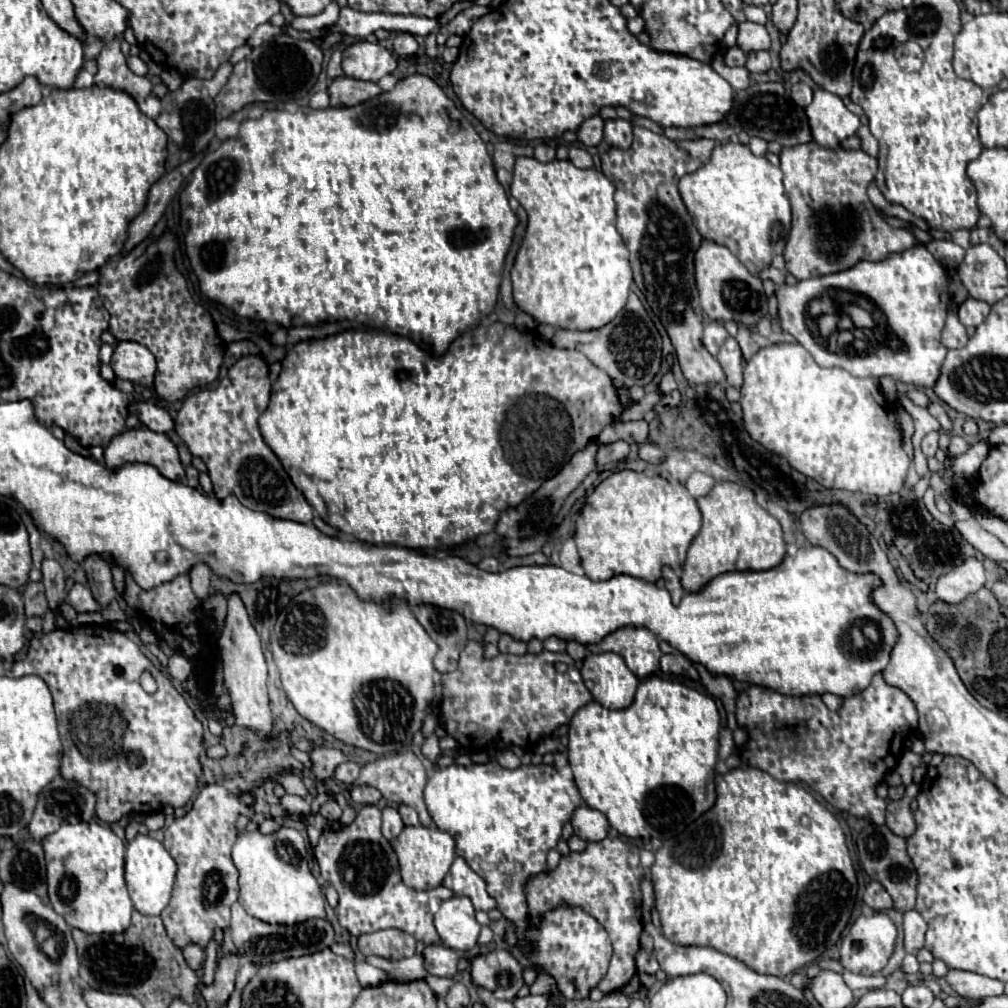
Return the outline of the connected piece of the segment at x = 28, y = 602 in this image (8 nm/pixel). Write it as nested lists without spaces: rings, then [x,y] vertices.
[[[41,582],[28,583],[23,589],[22,597],[27,617],[44,617],[49,608]]]

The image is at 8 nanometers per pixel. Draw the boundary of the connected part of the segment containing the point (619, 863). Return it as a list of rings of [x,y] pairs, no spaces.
[[[606,837],[602,841],[586,843],[582,853],[568,853],[560,857],[560,863],[552,871],[542,871],[530,875],[522,889],[528,901],[530,923],[538,923],[542,913],[558,907],[560,903],[568,903],[584,909],[608,931],[614,955],[610,961],[610,969],[606,977],[600,981],[600,991],[612,993],[614,989],[626,985],[636,975],[634,955],[640,949],[640,933],[642,933],[642,891],[640,883],[646,877],[646,871],[638,859],[638,847],[622,841],[620,837]]]

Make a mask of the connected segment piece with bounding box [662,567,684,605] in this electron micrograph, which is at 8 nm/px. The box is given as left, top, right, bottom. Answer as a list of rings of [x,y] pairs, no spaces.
[[[664,567],[662,573],[664,573],[666,589],[668,589],[668,593],[672,595],[672,603],[678,605],[680,599],[682,599],[682,595],[684,595],[684,589],[682,589],[682,585],[680,585],[680,579],[678,579],[678,575],[676,575],[670,567]]]

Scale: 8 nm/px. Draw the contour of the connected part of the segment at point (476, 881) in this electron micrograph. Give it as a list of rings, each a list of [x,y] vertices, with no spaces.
[[[456,857],[448,875],[444,877],[444,885],[448,889],[452,889],[456,895],[466,895],[470,897],[470,901],[474,903],[476,909],[482,911],[490,911],[496,907],[496,901],[492,901],[492,897],[486,891],[486,883],[484,879],[474,873],[466,861],[462,857]]]

